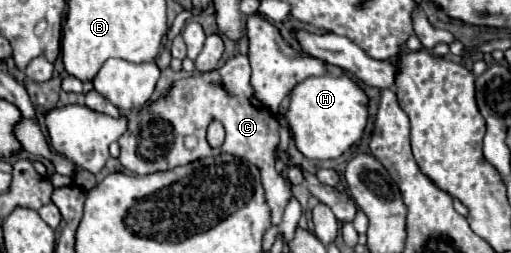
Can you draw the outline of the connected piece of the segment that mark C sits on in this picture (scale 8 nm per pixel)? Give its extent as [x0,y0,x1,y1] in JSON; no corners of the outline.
[118,53,292,225]

